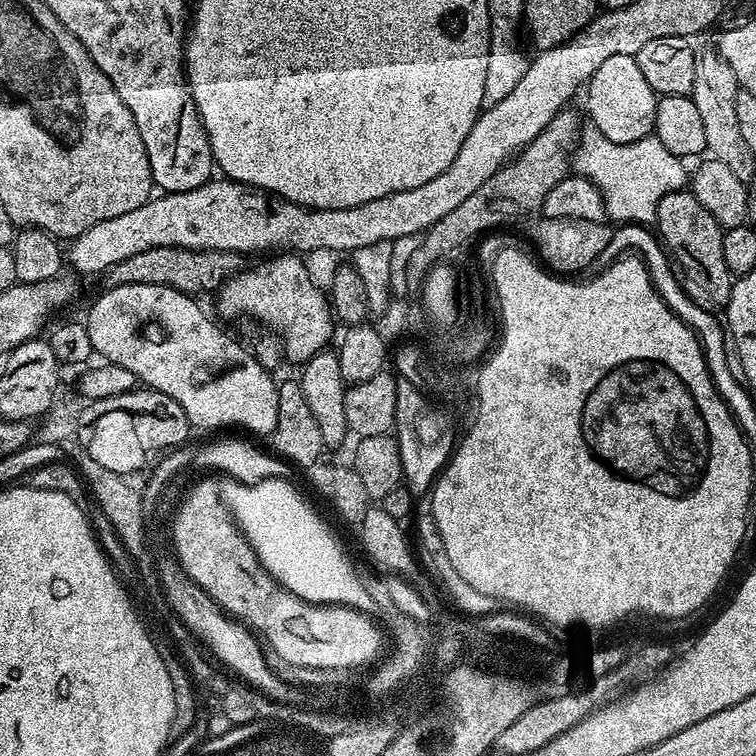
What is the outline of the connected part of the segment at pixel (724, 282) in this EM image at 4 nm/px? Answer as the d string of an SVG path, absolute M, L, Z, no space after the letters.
M681 190L666 194L666 198L658 202L654 224L655 227L660 227L659 239L667 255L674 261L682 277L683 289L689 298L708 312L723 313L730 302L734 277L730 266L726 266L726 258L722 255L725 229L720 227L714 214L710 214L710 210L706 210L706 206L698 202L692 191Z

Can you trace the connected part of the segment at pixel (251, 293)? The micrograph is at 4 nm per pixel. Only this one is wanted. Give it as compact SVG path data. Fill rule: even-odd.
M272 254L269 260L256 264L253 268L245 267L235 276L225 280L215 293L216 308L228 320L236 320L239 316L249 316L252 320L261 320L268 329L279 336L282 341L282 352L297 362L303 362L314 354L325 351L329 347L328 339L332 336L332 324L334 325L334 313L329 297L312 281L308 268L303 264L301 257L296 254Z

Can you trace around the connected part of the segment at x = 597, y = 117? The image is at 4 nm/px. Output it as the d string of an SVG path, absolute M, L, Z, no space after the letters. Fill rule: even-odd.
M614 54L614 58L602 62L589 78L588 116L591 127L597 128L610 142L638 142L638 138L649 135L656 126L656 91L646 82L642 70L638 70L635 56Z

